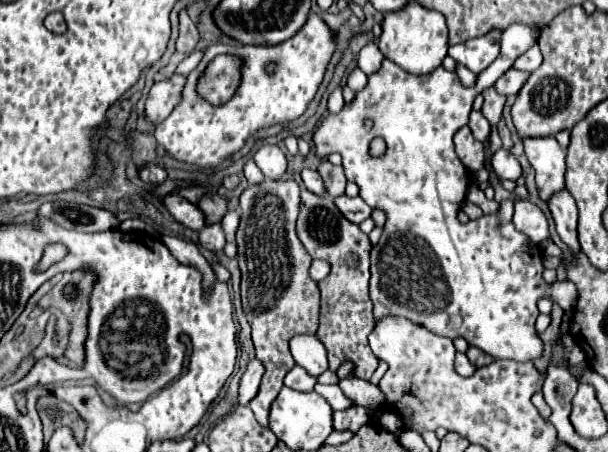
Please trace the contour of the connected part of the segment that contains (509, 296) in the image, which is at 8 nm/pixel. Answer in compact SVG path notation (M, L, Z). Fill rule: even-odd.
M518 23L510 25L500 37L500 55L480 75L476 75L472 87L464 87L458 75L444 67L438 67L432 75L408 75L408 71L396 67L396 63L384 59L380 71L368 75L366 87L354 95L352 103L346 103L336 115L328 113L312 133L316 157L324 159L332 153L340 153L346 179L358 185L358 195L372 209L382 209L386 213L382 237L370 251L370 299L374 303L374 317L406 317L436 335L450 339L464 337L470 345L486 351L494 359L512 361L534 361L542 353L542 341L534 331L538 317L536 301L540 297L550 297L565 312L572 312L568 310L577 303L578 291L570 281L548 285L542 279L542 255L538 249L528 253L528 237L518 233L512 225L514 205L508 205L510 201L506 201L496 215L484 215L466 225L458 223L460 203L466 198L471 175L458 159L452 137L468 123L470 103L474 97L494 85L494 79L510 69L514 59L528 51L536 41L538 31ZM376 137L386 139L386 153L382 157L370 155L370 141ZM360 155L366 157L362 163Z

